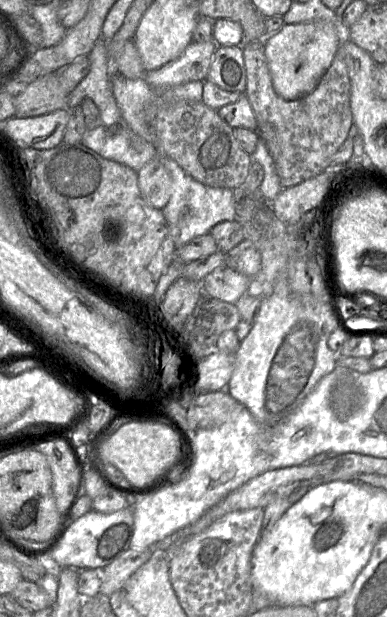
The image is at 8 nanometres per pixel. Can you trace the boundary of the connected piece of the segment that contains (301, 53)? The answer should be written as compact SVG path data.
M325 22L285 24L279 32L264 37L264 53L275 91L285 100L297 100L312 92L329 69L342 42L339 25Z

